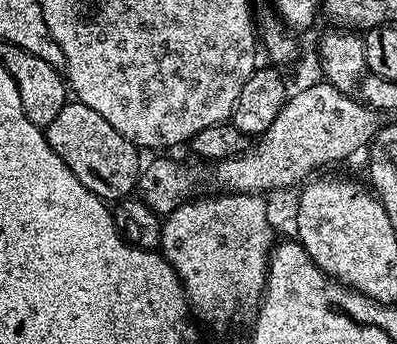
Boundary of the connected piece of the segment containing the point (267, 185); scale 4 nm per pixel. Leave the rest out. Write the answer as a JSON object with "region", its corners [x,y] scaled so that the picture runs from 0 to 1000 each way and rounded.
{"region":[[[821,241],[773,247],[756,270],[736,267],[725,279],[698,346],[688,346],[683,366],[640,413],[637,427],[607,453],[544,468],[529,485],[491,480],[484,491],[451,468],[428,468],[421,459],[428,453],[393,453],[401,459],[383,480],[363,477],[350,494],[345,570],[353,584],[385,602],[390,619],[418,625],[484,581],[486,564],[501,567],[514,555],[531,567],[673,567],[680,549],[723,549],[743,535],[751,541],[786,512],[781,503],[791,491],[811,480],[844,480],[889,453],[902,433],[919,430],[932,410],[937,419],[952,401],[957,372],[957,331],[884,270],[864,270]]]}

